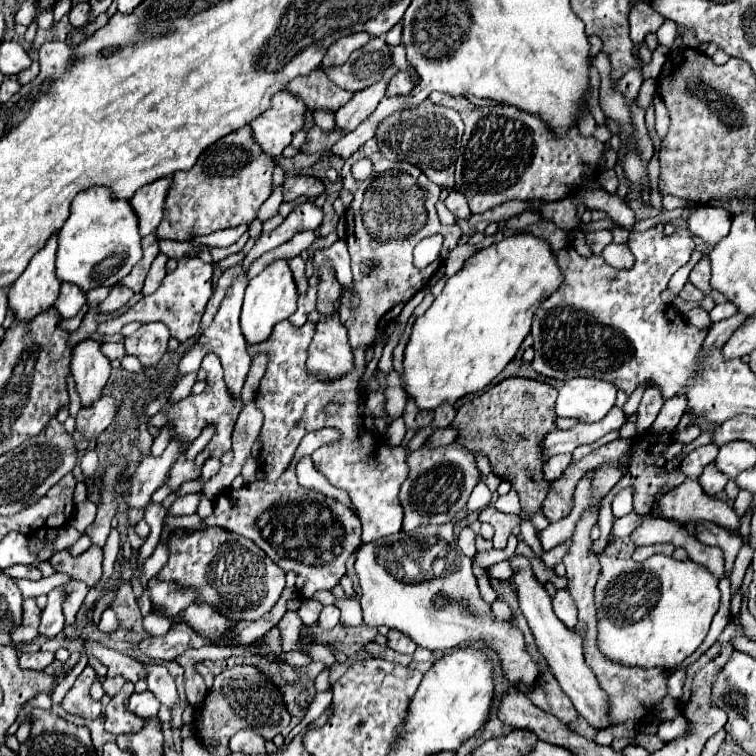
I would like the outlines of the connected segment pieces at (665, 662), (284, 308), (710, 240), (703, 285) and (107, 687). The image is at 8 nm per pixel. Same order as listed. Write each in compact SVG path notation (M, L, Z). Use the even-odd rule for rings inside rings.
M601 550L599 584L595 584L595 608L599 616L597 644L603 656L631 668L663 668L669 670L693 654L705 640L711 620L719 608L719 580L693 560L677 562L671 556L651 556L647 562L611 558Z
M275 260L261 274L249 280L243 310L241 310L241 330L247 344L261 344L273 332L273 326L281 320L287 320L297 308L297 286L293 282L293 274L287 266L287 260Z
M699 206L689 210L691 216L687 218L687 226L695 236L703 238L707 244L717 244L721 238L727 236L732 222L727 210L713 206Z
M705 254L703 258L701 258L701 262L691 270L691 276L689 276L689 280L693 280L695 282L695 286L699 288L699 290L703 290L705 294L711 294L713 298L715 298L715 302L719 304L719 302L723 302L725 298L719 294L719 292L715 292L713 288L709 288L709 256Z
M107 676L107 678L103 680L103 690L105 690L107 696L115 696L115 694L121 690L123 684L125 684L123 676Z

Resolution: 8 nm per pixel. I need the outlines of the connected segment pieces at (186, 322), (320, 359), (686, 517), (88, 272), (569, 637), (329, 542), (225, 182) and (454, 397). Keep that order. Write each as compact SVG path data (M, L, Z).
M183 258L183 260L179 260L177 268L163 278L161 286L153 294L143 296L135 306L131 306L121 316L105 320L103 324L99 324L97 332L99 334L119 334L121 328L127 322L147 324L147 322L159 320L169 328L171 336L175 336L179 342L185 342L185 340L193 338L199 330L199 322L201 322L201 316L203 316L205 304L211 298L211 274L213 274L211 264L205 264L201 258Z
M341 298L337 300L333 314L327 314L327 316L319 318L319 322L315 324L315 336L309 344L307 370L323 382L341 378L341 376L345 376L353 370L353 352L351 352L351 346L349 346L349 340L347 340L347 328L339 320L339 304L341 304Z
M687 478L681 486L673 488L671 492L663 494L663 498L659 498L659 504L657 504L657 514L651 514L651 516L655 516L655 518L661 516L661 518L675 520L681 524L689 524L689 522L697 522L697 520L711 520L711 522L717 522L717 524L727 526L727 528L739 528L739 518L735 516L733 508L727 502L721 502L717 498L707 496L701 490L699 482L691 480L691 478Z
M87 188L73 198L71 214L57 234L55 274L59 282L69 282L89 292L97 286L115 286L141 260L139 224L129 200L111 200L107 188Z
M511 556L509 558L511 566L515 568L515 576L511 578L511 582L515 582L517 586L517 594L519 594L519 608L523 612L523 616L527 618L529 622L529 628L535 636L535 644L537 644L537 650L543 654L545 662L549 664L555 680L559 682L561 690L571 698L575 710L597 730L605 730L611 724L611 718L609 718L609 712L607 712L607 694L603 692L603 688L599 686L595 674L591 672L591 668L585 664L585 658L583 658L583 642L581 642L581 636L569 628L565 628L553 608L551 608L551 598L547 594L547 590L537 582L537 578L533 576L531 572L531 564L527 558L523 556Z
M295 466L287 468L277 482L251 482L239 490L227 488L213 502L213 514L199 530L223 528L251 538L279 568L295 572L295 588L303 598L313 598L317 590L333 590L345 574L345 560L361 546L361 522L345 504L305 490L297 484Z
M249 126L223 136L223 140L217 140L211 148L201 152L191 170L173 174L157 236L185 242L191 236L205 236L253 222L261 204L271 196L273 168L273 158L261 152Z
M533 234L509 236L499 244L491 244L489 248L473 254L465 262L463 270L447 280L443 292L435 298L431 308L413 324L403 358L403 390L407 396L415 400L419 410L435 410L445 402L455 404L471 392L481 392L515 356L521 342L529 334L535 310L555 288L559 288L561 282L563 274L551 254L551 246Z

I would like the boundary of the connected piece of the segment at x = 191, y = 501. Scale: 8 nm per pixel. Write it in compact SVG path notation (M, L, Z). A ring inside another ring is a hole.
M202 492L188 494L177 498L167 513L167 516L185 516L196 513Z

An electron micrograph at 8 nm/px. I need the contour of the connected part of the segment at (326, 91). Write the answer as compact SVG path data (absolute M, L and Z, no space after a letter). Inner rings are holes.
M313 70L307 76L299 76L283 88L285 92L301 98L307 106L307 110L313 114L315 110L331 110L337 112L343 104L347 104L353 96L353 92L347 92L335 84L331 84L321 70Z

